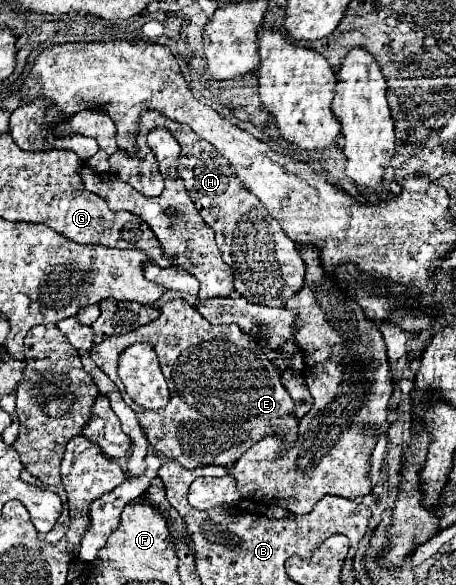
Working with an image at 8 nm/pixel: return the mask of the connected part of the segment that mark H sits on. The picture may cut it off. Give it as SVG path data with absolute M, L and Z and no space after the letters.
M189 139L177 141L181 145L179 175L199 215L215 231L223 261L233 269L237 293L251 303L285 307L289 297L297 295L305 285L307 265L299 249L295 249L295 243L279 229L279 223L273 221L267 209L263 209L261 201L231 177L231 167L213 145L209 145L209 151L195 153Z

